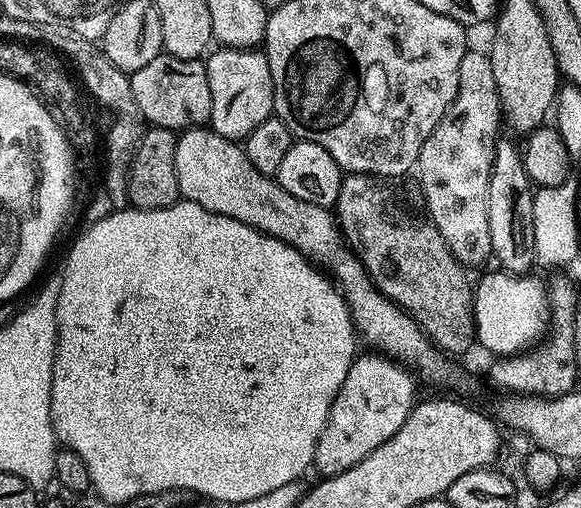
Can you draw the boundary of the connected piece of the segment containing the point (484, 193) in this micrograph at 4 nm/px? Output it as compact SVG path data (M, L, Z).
M476 47L469 48L462 55L462 67L458 67L458 95L452 106L442 115L438 127L422 143L422 151L416 160L415 172L420 173L420 189L424 192L424 201L428 204L427 216L438 227L442 239L450 251L465 267L480 265L492 257L490 243L490 219L488 218L488 196L490 195L490 167L494 161L494 147L498 140L502 106L494 83L494 67L490 67L487 52L479 53Z

